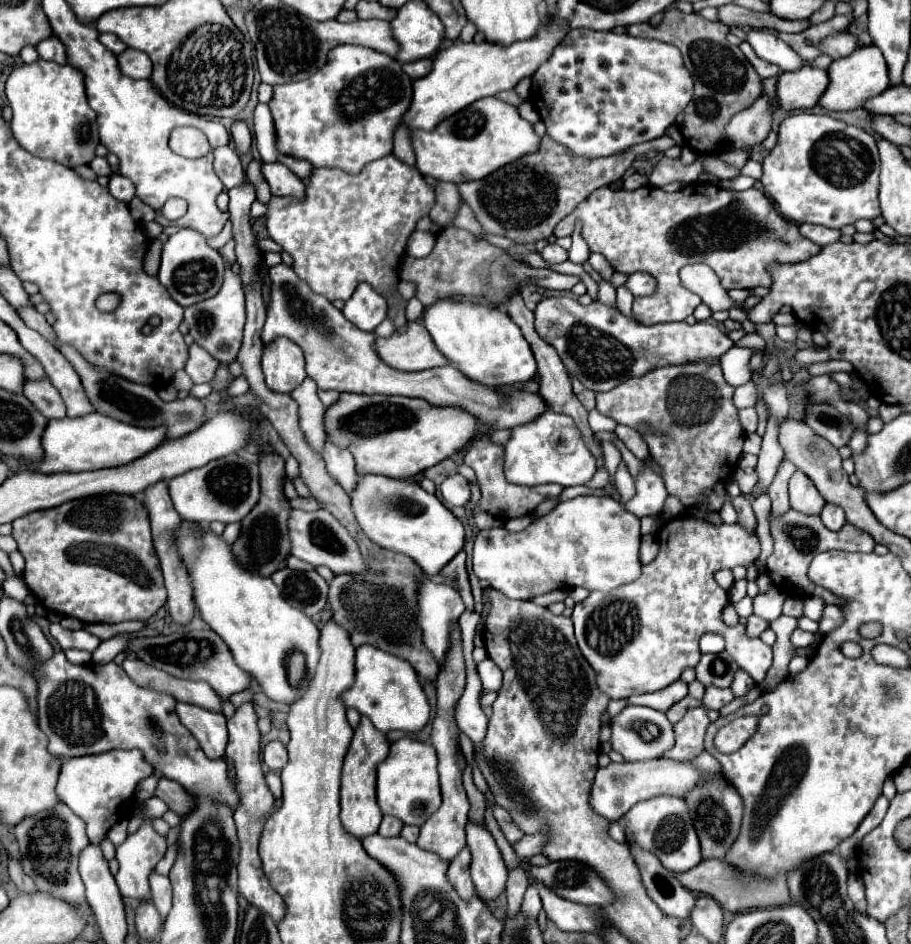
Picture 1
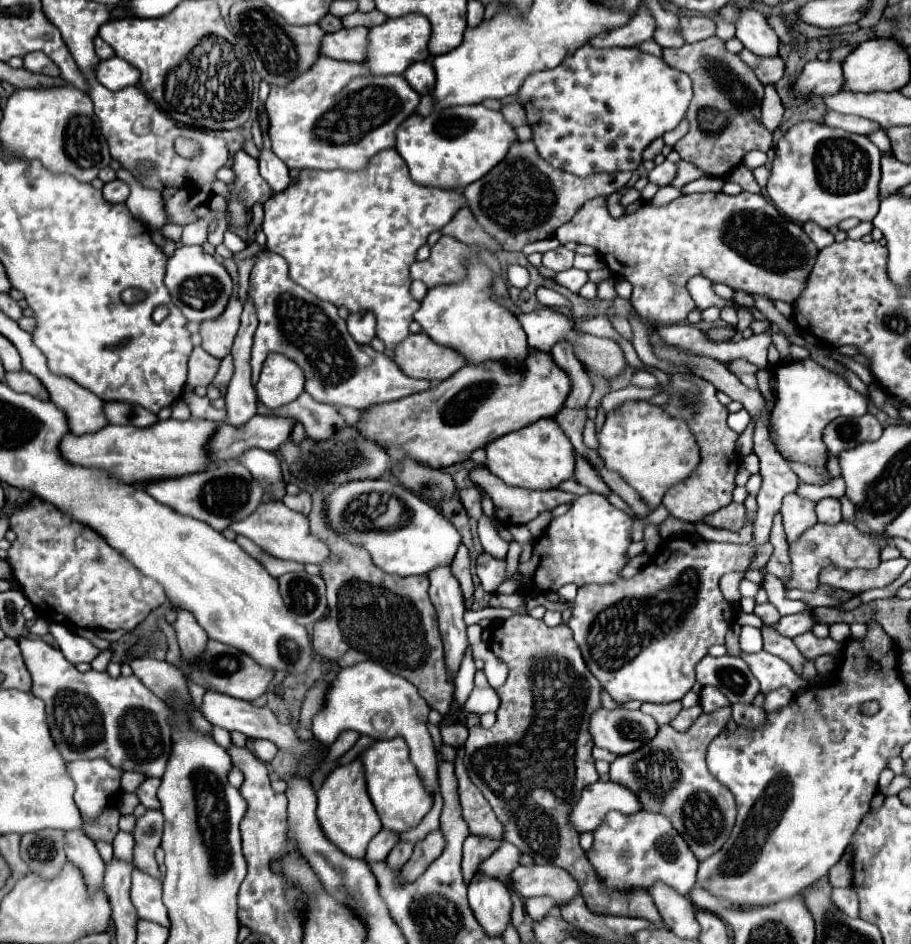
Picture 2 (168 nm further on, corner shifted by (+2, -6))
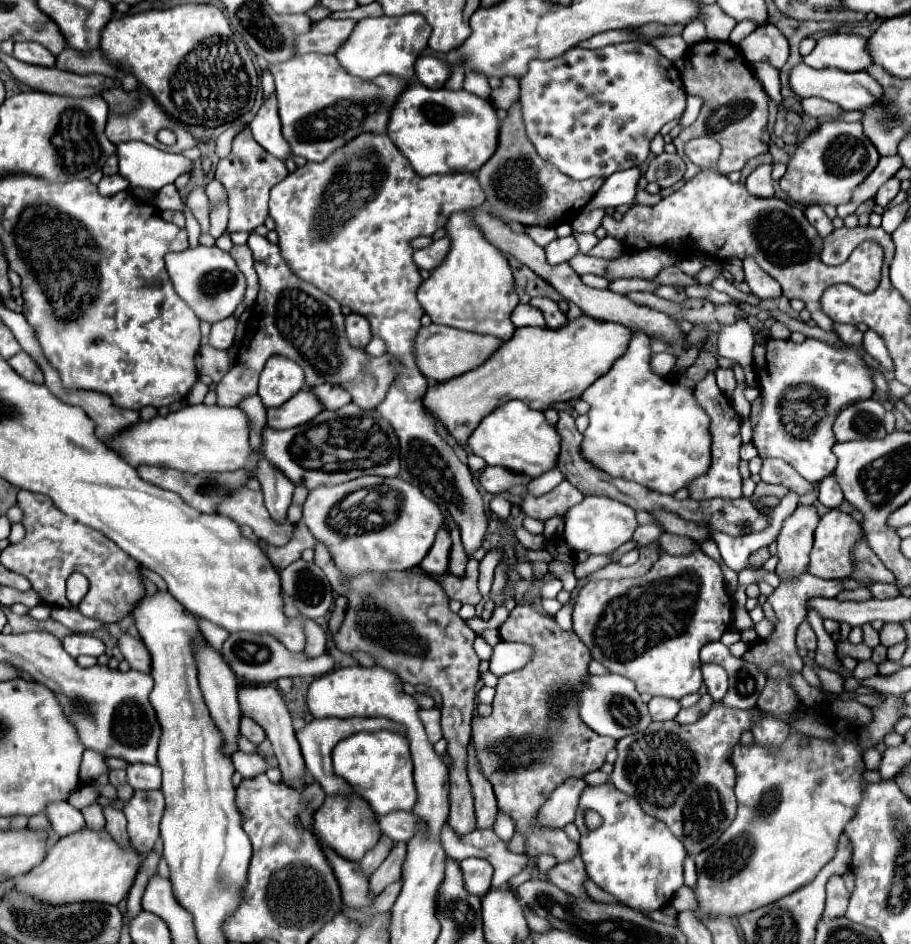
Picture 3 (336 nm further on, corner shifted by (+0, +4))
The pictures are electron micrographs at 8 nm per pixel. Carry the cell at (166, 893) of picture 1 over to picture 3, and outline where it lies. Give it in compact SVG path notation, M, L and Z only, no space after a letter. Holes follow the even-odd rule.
M133 791L131 799L125 801L123 813L127 817L127 833L131 847L139 853L151 853L159 839L159 821L165 803L161 791Z

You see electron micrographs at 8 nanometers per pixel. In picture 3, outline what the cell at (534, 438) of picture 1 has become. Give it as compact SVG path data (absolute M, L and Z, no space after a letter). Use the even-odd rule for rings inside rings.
M509 401L487 415L467 439L467 449L485 459L487 465L501 465L513 473L539 477L553 469L559 455L559 435L541 411L527 407L523 401Z

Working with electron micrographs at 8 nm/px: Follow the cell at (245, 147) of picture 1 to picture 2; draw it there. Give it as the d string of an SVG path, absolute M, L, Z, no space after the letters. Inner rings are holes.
M239 151L233 161L235 181L229 185L231 201L229 201L229 217L235 227L243 227L251 221L251 207L255 201L265 203L271 197L271 189L265 179L257 171L257 161Z

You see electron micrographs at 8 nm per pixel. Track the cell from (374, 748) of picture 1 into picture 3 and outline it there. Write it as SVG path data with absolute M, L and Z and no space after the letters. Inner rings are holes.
M335 795L335 797L325 797L325 803L321 809L313 815L313 829L319 833L317 837L339 857L347 861L359 861L371 847L377 845L379 837L379 827L375 813L367 805L367 801L359 799L359 795Z

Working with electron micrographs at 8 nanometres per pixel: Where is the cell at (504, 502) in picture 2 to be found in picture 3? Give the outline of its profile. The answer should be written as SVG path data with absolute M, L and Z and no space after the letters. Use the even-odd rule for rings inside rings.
M563 481L559 487L555 487L553 491L541 495L541 497L533 497L525 493L525 487L513 487L509 493L521 497L521 509L525 511L525 515L539 519L539 521L547 521L555 515L565 515L567 509L571 509L571 505L577 505L579 501L583 501L583 493L579 489L575 489L569 481Z

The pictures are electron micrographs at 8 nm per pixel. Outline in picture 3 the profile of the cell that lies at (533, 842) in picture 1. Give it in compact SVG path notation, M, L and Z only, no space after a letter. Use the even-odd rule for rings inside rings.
M463 859L459 861L459 869L463 873L463 885L469 893L481 897L481 893L487 893L491 887L491 877L493 877L493 867L483 861L483 859Z

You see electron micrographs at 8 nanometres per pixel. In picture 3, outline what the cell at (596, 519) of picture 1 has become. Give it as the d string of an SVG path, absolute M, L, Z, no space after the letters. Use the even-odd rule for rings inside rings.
M585 497L579 505L571 507L565 515L565 535L563 539L573 551L589 551L591 555L607 555L627 543L633 537L633 531L639 527L635 511L629 505L623 505L609 497Z

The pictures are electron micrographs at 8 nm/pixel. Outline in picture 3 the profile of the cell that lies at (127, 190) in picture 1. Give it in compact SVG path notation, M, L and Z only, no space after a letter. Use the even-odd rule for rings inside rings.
M111 175L111 177L103 177L101 181L99 181L99 185L97 185L97 189L99 189L99 193L101 195L115 195L115 193L119 193L119 191L125 191L129 187L129 181L125 179L125 177L121 177L121 175Z

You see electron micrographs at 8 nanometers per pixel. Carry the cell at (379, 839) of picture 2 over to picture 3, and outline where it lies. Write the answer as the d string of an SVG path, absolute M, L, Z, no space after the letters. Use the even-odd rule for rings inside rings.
M383 837L383 841L379 841L377 847L371 849L371 851L361 859L361 863L359 863L361 873L365 873L365 877L371 877L371 873L385 861L387 853L391 851L391 847L393 847L393 841L391 841L389 837Z

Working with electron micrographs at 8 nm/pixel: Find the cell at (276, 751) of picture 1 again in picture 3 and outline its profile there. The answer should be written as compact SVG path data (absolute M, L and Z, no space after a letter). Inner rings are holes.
M249 717L241 719L241 735L245 739L249 739L251 743L255 743L255 745L259 745L265 739L265 731L253 719L249 719Z

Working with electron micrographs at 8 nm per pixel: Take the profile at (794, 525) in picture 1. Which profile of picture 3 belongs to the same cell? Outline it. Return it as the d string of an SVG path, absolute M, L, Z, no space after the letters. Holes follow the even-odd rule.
M831 509L819 519L819 525L815 529L815 543L811 549L811 563L809 573L821 579L845 579L853 571L851 561L851 549L857 543L861 535L861 525L849 515L839 509Z

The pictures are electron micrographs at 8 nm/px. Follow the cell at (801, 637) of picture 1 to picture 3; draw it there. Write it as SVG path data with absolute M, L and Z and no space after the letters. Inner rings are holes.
M803 621L797 629L797 645L805 647L809 651L813 651L817 647L817 637L815 637L815 633L807 621Z

